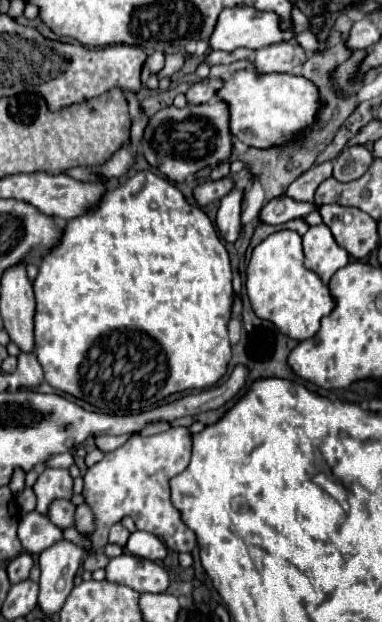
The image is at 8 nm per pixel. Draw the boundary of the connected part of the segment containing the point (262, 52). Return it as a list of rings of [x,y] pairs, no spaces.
[[[278,42],[266,48],[260,48],[254,58],[254,68],[258,74],[268,72],[294,72],[296,66],[306,62],[306,52],[298,42]]]

